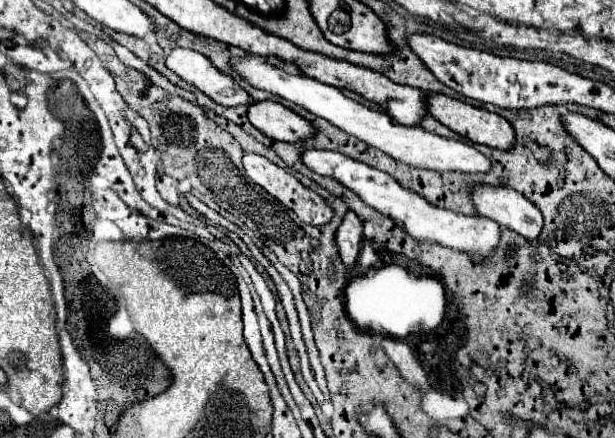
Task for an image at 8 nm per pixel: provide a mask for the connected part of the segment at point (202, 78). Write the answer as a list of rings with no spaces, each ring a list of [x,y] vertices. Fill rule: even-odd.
[[[172,49],[166,67],[180,75],[184,81],[196,85],[210,99],[220,105],[252,105],[252,97],[226,73],[216,69],[212,61],[194,49]]]

